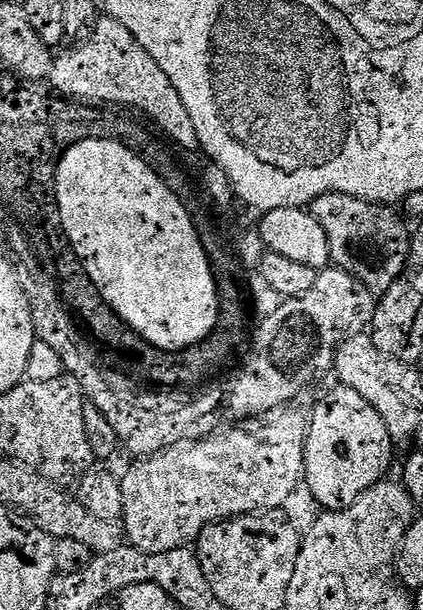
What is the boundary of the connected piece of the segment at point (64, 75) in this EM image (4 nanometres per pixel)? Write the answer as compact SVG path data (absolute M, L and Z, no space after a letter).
M102 16L92 37L73 48L77 49L69 49L61 54L58 52L54 56L47 78L50 86L65 89L74 99L140 111L156 124L174 146L198 148L195 123L191 123L191 115L187 115L187 107L183 107L179 91L175 91L163 67L159 67L159 63L147 55L145 48L137 42L135 35L131 35L131 31L127 31L127 27L123 27L123 23L114 17Z

